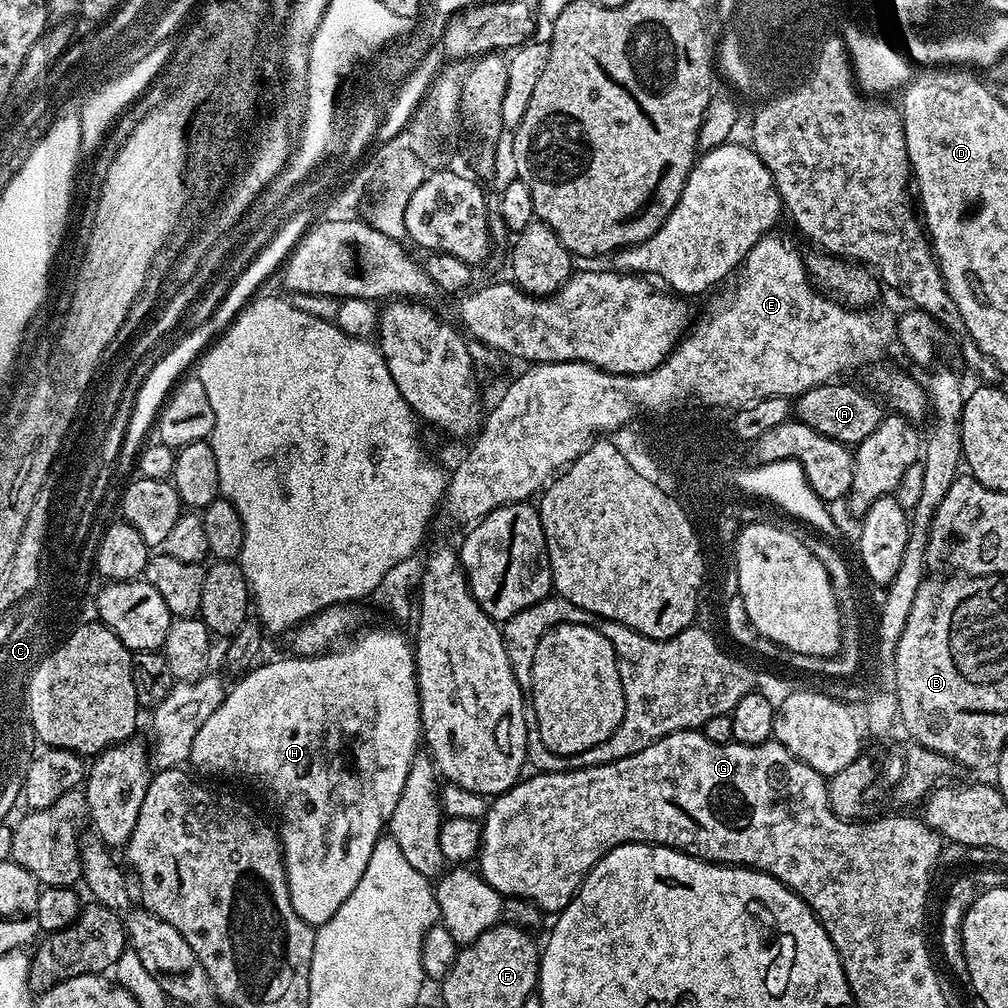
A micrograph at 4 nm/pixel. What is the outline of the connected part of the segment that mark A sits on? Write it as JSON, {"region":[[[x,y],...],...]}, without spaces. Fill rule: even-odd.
{"region":[[[840,383],[819,384],[803,392],[801,396],[795,397],[794,416],[801,424],[818,430],[818,434],[826,438],[837,440],[839,444],[855,446],[874,432],[886,412],[875,395],[867,391],[864,393],[862,389],[855,388],[852,384]]]}

